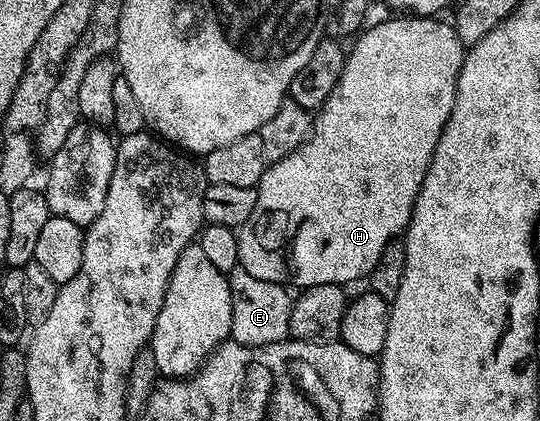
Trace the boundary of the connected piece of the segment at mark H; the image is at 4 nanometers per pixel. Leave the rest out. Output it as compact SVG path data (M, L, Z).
M388 17L381 25L366 28L354 40L356 43L352 45L351 51L349 47L346 52L343 72L333 93L329 93L329 97L314 116L310 138L304 140L299 148L289 153L283 160L270 164L267 172L261 177L257 188L257 205L253 205L249 221L245 221L237 231L239 266L245 269L245 273L253 273L253 277L261 277L261 281L282 283L295 289L334 283L348 285L347 283L361 278L362 275L363 278L370 276L373 265L377 265L384 249L406 232L413 213L413 205L417 201L417 193L429 169L429 161L433 161L437 141L449 121L449 113L455 104L457 77L461 73L465 54L463 42L457 37L454 26L450 22L442 23L441 20L439 17Z

